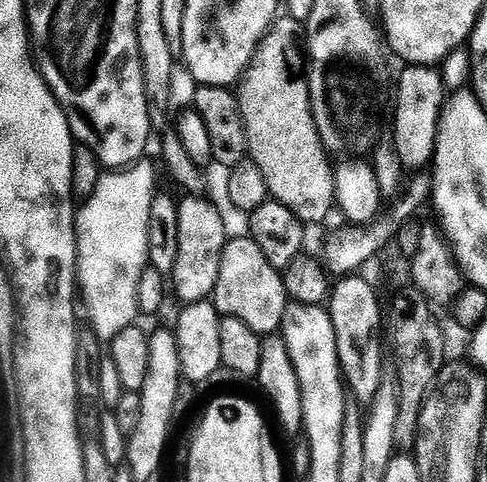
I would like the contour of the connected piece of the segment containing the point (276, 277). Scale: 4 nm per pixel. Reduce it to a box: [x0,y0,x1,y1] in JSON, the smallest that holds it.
[212,236,288,336]

